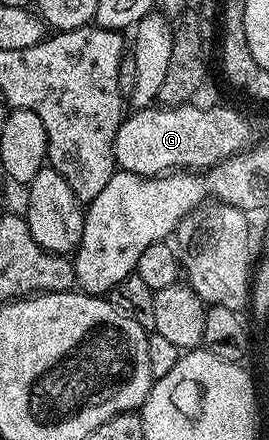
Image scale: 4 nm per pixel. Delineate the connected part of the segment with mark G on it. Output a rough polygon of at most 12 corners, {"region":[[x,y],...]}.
{"region":[[234,111],[127,114],[114,161],[133,175],[216,166],[245,148]]}

